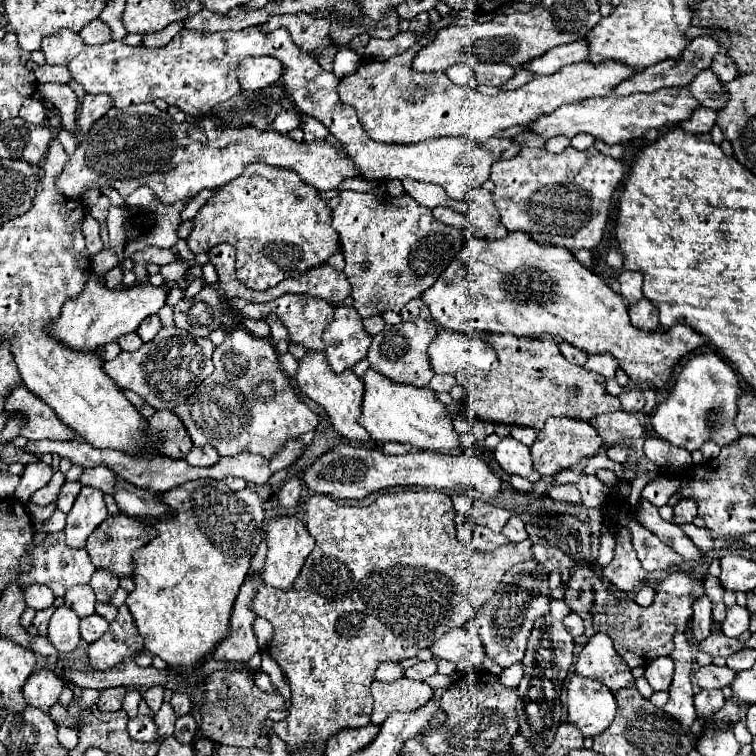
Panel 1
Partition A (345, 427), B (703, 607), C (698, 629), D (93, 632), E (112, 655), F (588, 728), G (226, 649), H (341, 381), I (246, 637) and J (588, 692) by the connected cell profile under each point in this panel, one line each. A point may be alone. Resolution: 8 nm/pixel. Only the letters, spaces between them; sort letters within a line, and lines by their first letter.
A H
B C
D
E
F J
G I

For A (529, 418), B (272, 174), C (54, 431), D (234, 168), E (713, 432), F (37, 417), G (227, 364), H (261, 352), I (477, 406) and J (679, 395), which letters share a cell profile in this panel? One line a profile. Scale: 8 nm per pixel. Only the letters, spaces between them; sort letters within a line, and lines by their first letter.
A I
B
C F
D
E J
G H

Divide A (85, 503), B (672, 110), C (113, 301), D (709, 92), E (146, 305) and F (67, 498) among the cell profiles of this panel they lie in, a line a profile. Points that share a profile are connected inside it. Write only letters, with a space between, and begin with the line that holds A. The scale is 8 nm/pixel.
A
B
C E
D
F

